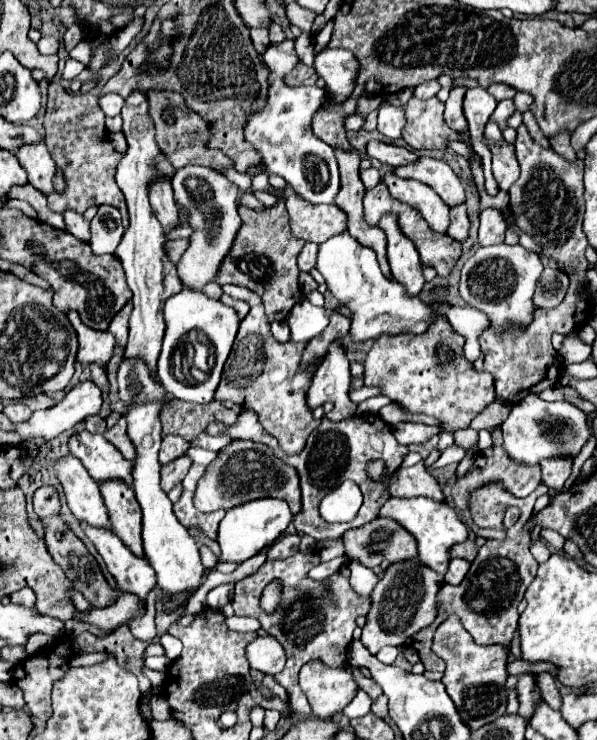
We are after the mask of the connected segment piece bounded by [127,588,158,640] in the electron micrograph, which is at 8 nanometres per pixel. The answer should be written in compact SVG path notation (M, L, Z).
M154 588L148 596L148 610L146 614L140 616L140 618L132 618L127 626L130 628L130 632L138 638L138 640L154 640L158 636L158 630L155 626L156 617L156 596L158 596L158 590Z

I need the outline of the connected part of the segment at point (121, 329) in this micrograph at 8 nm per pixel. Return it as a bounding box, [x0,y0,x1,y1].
[110,302,132,348]

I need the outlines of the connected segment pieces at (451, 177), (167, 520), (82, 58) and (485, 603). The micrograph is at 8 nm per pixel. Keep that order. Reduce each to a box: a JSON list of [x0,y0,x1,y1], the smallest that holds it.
[[394,158,466,208],[118,358,204,594],[70,40,94,66],[412,484,550,672]]

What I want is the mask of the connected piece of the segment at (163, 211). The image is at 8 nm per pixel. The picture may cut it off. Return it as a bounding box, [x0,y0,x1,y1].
[148,176,178,228]

